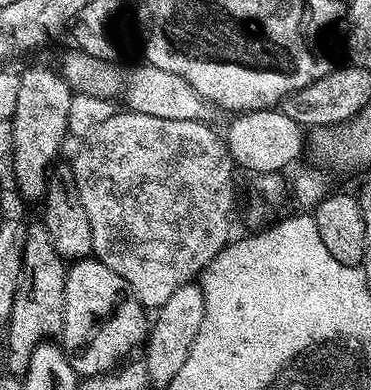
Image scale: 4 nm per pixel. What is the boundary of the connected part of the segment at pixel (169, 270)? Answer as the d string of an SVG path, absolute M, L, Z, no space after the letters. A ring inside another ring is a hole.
M114 111L108 119L95 126L90 135L81 142L82 150L72 158L76 187L80 187L80 200L84 202L84 211L88 211L88 223L92 223L93 256L103 261L109 269L116 271L139 303L147 310L156 311L164 303L168 303L172 291L176 287L191 284L208 263L221 249L226 248L231 240L230 216L234 213L234 173L236 166L226 150L226 142L205 121L185 121L184 119L160 119L156 115L144 115L129 111Z

